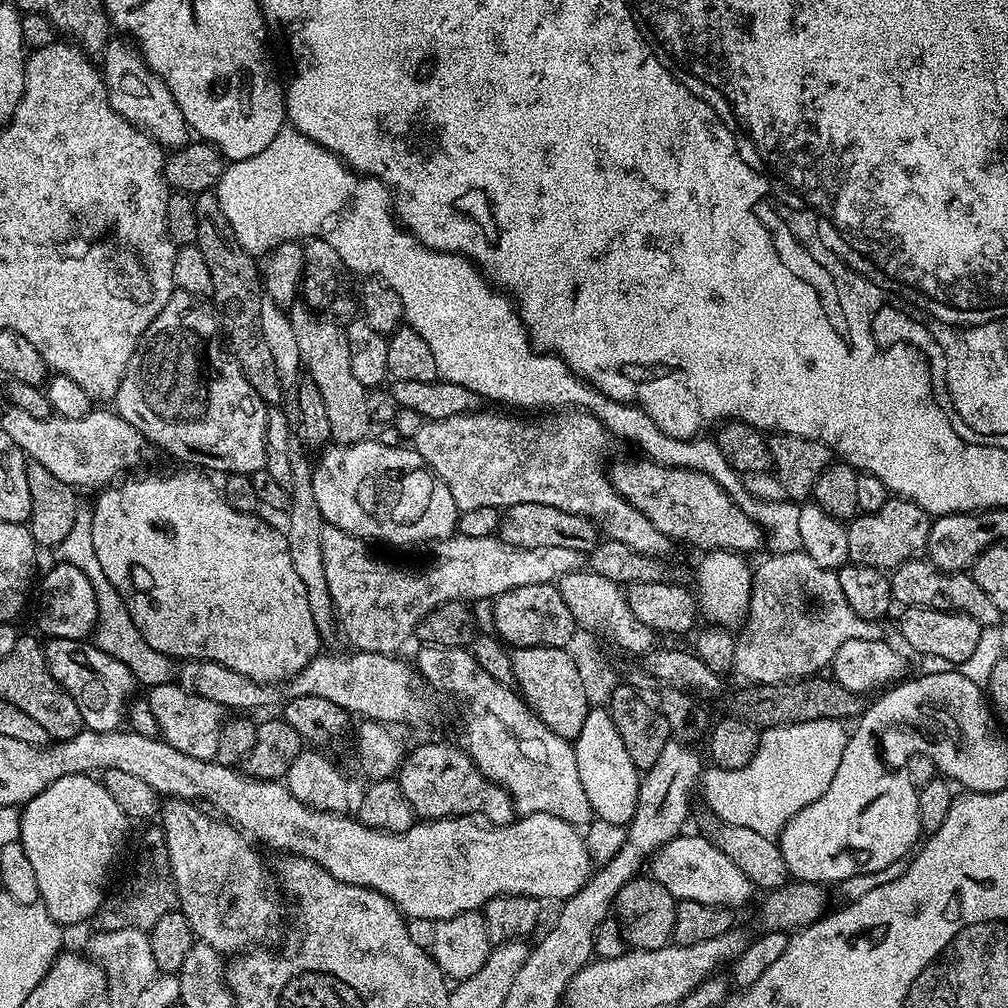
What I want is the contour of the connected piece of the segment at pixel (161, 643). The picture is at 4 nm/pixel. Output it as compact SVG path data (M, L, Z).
M196 470L188 471L192 472L180 472L177 476L140 476L137 480L125 479L105 487L97 495L101 496L97 498L96 504L91 505L91 510L94 551L98 553L98 562L102 562L106 578L110 578L114 590L118 590L118 594L126 602L130 618L134 618L134 626L138 626L138 634L142 634L142 638L146 638L146 642L150 642L154 650L169 658L181 656L180 660L184 662L190 659L213 660L258 684L277 685L303 670L322 648L322 637L314 626L314 614L310 614L306 586L302 586L302 578L298 578L298 570L294 570L294 562L290 562L284 532L272 524L267 524L260 514L234 510L234 506L224 500L221 489L217 485L215 488L207 480L207 475Z

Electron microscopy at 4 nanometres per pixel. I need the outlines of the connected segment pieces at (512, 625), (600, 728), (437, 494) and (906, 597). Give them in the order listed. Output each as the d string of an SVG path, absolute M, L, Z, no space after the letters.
M530 583L495 597L492 622L495 635L512 648L554 646L563 648L576 629L572 611L564 603L560 589L553 583Z
M592 706L589 709L581 733L574 740L574 747L582 789L586 792L595 819L628 825L638 802L642 772L634 766L634 762L630 762L630 754L626 754L626 746L607 707Z
M369 438L347 446L329 446L319 456L320 460L313 465L312 485L319 512L327 525L363 540L382 539L398 546L416 544L419 540L447 540L457 531L458 509L454 494L450 494L450 486L446 486L446 482L411 447L391 448Z
M927 558L907 560L891 569L892 599L904 608L933 608L943 612L961 612L982 626L996 626L1002 620L1002 613L990 597L978 587L978 582L967 571L943 572Z

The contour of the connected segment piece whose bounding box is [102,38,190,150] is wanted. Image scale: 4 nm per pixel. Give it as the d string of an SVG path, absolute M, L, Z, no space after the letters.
M109 39L102 53L102 75L110 106L114 106L126 122L150 134L150 138L157 140L161 148L175 150L184 147L189 143L190 129L186 118L182 118L182 110L178 110L178 102L174 102L174 94L170 94L161 76L148 69L135 43L124 40Z

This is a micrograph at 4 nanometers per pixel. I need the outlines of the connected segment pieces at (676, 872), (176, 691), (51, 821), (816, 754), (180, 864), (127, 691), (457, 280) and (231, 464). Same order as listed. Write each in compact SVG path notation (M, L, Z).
M688 835L675 836L653 854L650 861L651 879L666 886L666 890L670 890L677 901L706 902L723 908L739 909L739 904L746 903L754 893L752 880L730 858L726 858L726 854L722 854L722 850L718 850L718 846L707 836Z
M176 682L148 688L146 699L160 727L160 736L167 744L174 746L174 750L182 750L182 754L190 754L190 758L215 760L222 727L222 708L219 705L188 693Z
M95 775L67 776L50 782L33 800L23 805L20 812L21 834L18 839L26 858L34 865L34 874L38 877L39 903L61 926L80 924L95 917L100 903L105 898L108 884L108 871L112 868L112 859L120 852L124 844L124 831L130 827L128 815L110 798L110 790Z
M815 720L814 722L798 722L790 726L778 726L777 728L766 728L761 731L760 745L754 754L754 758L750 758L750 762L746 762L746 766L742 766L738 770L731 772L725 768L715 766L709 767L702 776L702 792L704 788L704 800L709 804L709 808L713 815L725 824L733 824L734 826L746 826L750 830L756 831L757 834L766 834L773 838L779 837L780 830L788 825L788 820L794 814L798 814L798 810L802 810L806 806L810 806L810 802L814 802L818 798L822 798L822 794L826 794L826 790L830 786L830 782L834 782L834 774L838 774L838 762L842 762L842 750L846 750L846 742L848 741L850 732L841 721L838 720Z
M175 798L165 799L158 808L158 824L164 830L170 870L176 883L178 910L190 922L190 930L199 943L214 946L221 954L240 954L259 945L256 944L259 940L267 938L268 928L275 926L280 912L276 905L278 888L269 869L268 872L264 869L259 854L248 845L249 837L229 821L207 814L212 815L193 801Z
M51 638L44 644L46 666L50 666L50 674L74 698L78 706L78 714L82 714L84 727L99 732L109 732L120 728L125 723L126 713L132 691L138 688L134 674L118 658L110 658L95 643L88 640L70 640L68 638Z
M291 126L280 128L278 134L274 134L274 142L270 142L266 150L254 154L254 158L231 161L221 174L214 191L222 206L222 214L228 216L230 226L234 230L234 238L252 257L263 257L278 245L291 240L311 238L330 242L330 246L338 250L338 258L342 258L349 273L361 272L361 277L364 278L387 280L390 286L394 286L398 298L402 298L402 310L407 327L422 334L426 346L430 346L439 379L466 386L485 401L502 400L506 404L518 404L526 408L590 412L604 421L604 427L613 437L621 436L622 439L637 444L644 451L641 453L654 463L710 474L710 478L714 478L714 482L718 482L718 486L722 486L722 490L730 494L736 505L766 533L766 548L768 544L769 553L790 554L801 551L802 537L798 531L799 503L787 498L759 500L744 485L745 477L735 472L730 462L726 462L726 458L722 458L722 450L718 450L715 439L679 440L658 430L656 423L641 408L637 408L635 404L622 404L602 395L580 376L574 375L560 356L545 354L535 347L528 338L528 330L520 321L520 313L514 307L513 301L503 291L489 284L483 272L472 261L456 252L439 252L421 244L407 228L398 223L394 215L391 191L382 181L376 180L373 176L360 175L338 159L333 152L306 138L306 134Z
M173 291L158 318L146 326L126 366L126 374L122 374L122 382L114 397L114 411L117 416L130 422L134 430L141 432L149 445L157 444L174 459L189 460L192 463L189 465L197 469L209 473L251 476L266 462L269 405L252 389L250 382L246 382L246 374L242 374L238 362L222 339L220 321L215 311L199 296Z

